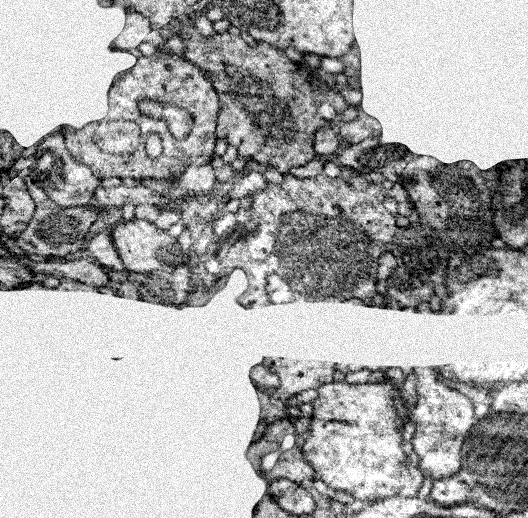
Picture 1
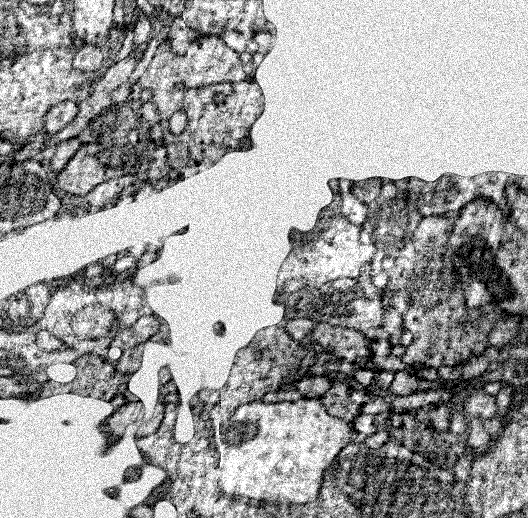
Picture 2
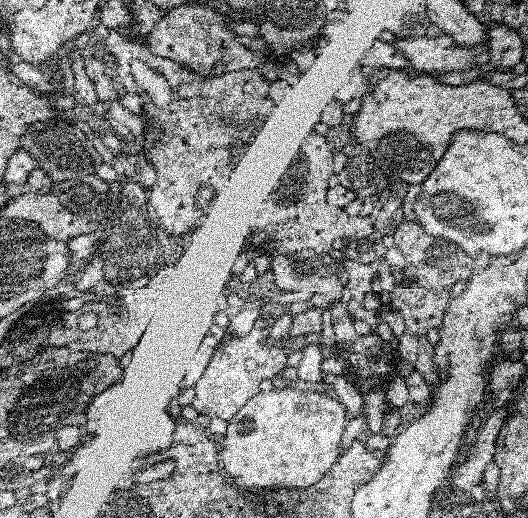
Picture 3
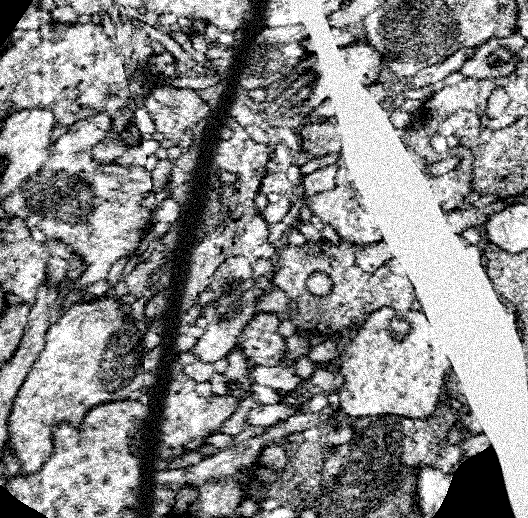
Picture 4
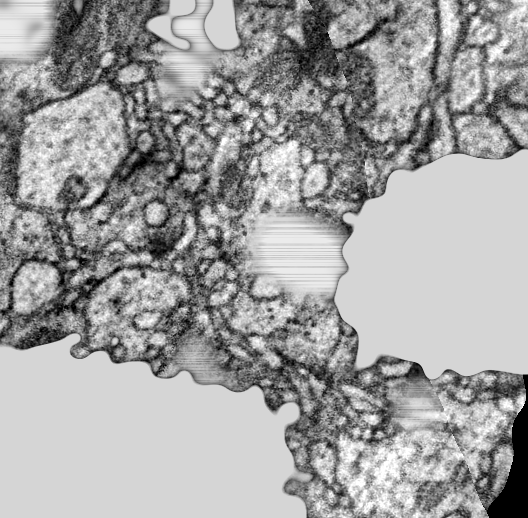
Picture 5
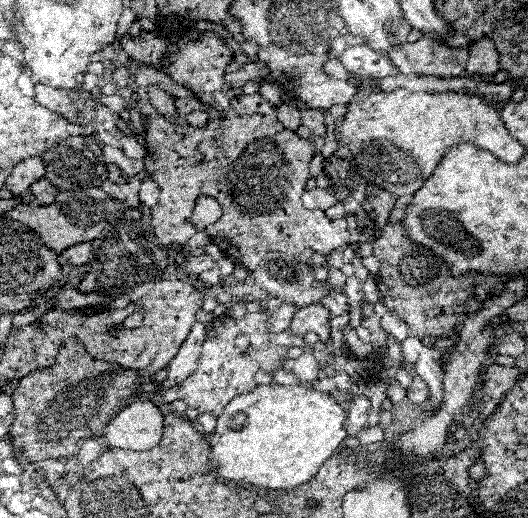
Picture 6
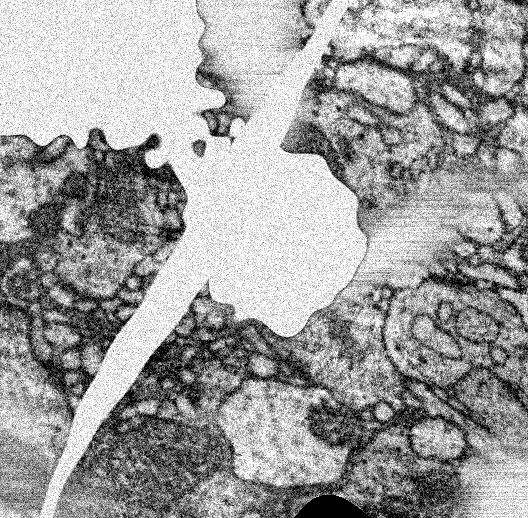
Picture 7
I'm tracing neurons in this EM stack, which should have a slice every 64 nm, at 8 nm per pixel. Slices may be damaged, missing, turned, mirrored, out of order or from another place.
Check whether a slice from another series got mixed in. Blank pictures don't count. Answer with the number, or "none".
none

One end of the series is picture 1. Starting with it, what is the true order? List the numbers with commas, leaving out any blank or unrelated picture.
1, 7, 2, 4, 5, 6, 3

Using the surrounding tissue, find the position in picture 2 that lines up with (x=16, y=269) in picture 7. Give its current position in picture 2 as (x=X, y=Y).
(x=526, y=347)

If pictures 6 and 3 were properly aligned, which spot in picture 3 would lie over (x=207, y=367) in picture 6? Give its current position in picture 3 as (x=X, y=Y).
(x=217, y=378)

